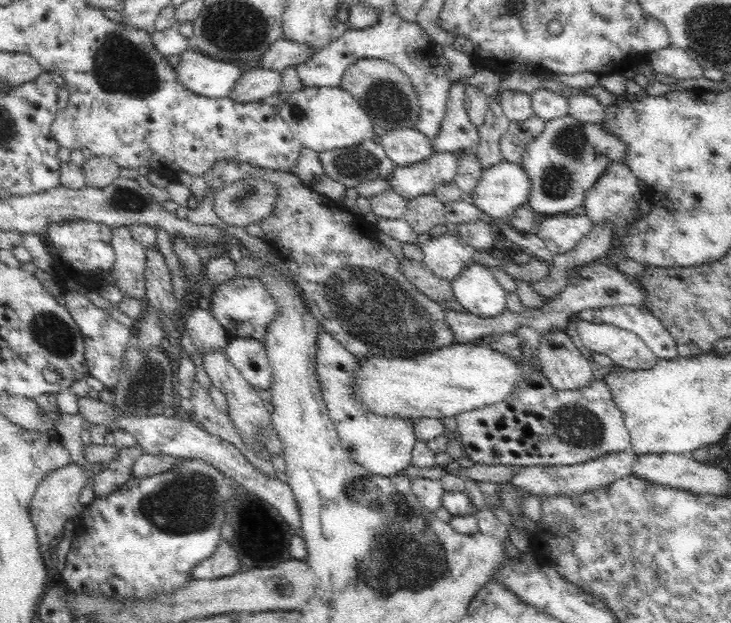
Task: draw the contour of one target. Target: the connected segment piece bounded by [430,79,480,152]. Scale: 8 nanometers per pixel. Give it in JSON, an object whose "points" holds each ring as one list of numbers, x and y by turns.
{"points":[[459,79,452,81,444,122,440,132,430,139,433,152,476,151,480,135,464,108,466,88,468,84,463,84]]}

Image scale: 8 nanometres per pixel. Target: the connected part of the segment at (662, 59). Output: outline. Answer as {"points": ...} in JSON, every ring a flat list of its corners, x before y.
{"points":[[666,47,648,54,652,70,679,79,704,77,704,67,684,49]]}

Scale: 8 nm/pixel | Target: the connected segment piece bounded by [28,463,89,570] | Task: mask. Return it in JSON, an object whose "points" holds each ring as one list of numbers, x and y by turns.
{"points":[[75,463,51,470,51,472,46,474,39,482,29,502,29,515,36,529,41,559,44,561,44,564,48,564,52,570,54,563,50,556,50,542,57,536,61,536,67,522,74,522,77,513,76,510,80,507,78,503,79,494,88,479,87,466,80,466]]}

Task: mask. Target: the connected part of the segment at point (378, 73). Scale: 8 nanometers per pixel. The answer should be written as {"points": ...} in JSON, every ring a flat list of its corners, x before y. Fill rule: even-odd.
{"points":[[375,58,357,60,346,69,339,88,356,99,375,126,386,131,415,128,420,114,418,97,410,79,392,63]]}

